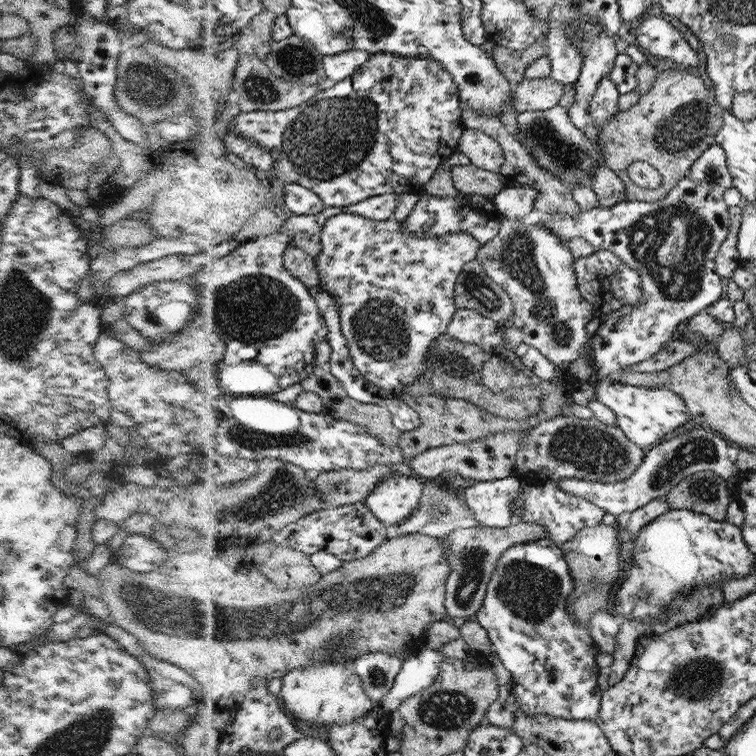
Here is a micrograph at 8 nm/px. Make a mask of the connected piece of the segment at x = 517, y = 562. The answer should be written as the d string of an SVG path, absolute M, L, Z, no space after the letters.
M509 546L499 558L492 578L488 583L488 588L482 601L482 607L475 615L474 620L486 630L491 646L499 656L498 660L508 670L513 677L512 685L514 693L519 702L520 710L527 715L543 715L547 714L551 717L563 718L568 720L594 720L599 716L599 709L602 705L603 691L599 689L599 669L596 665L596 653L599 653L598 646L591 638L591 632L586 631L583 627L574 621L574 617L568 613L567 604L570 600L572 589L575 588L574 579L571 577L570 567L567 565L566 556L563 554L562 547L559 546Z

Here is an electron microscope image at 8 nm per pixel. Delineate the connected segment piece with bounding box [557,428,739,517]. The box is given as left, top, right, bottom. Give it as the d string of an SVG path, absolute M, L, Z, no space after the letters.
M694 428L687 433L672 436L670 440L654 445L644 457L644 464L640 465L630 478L614 483L563 478L557 479L557 488L561 488L568 494L579 496L617 517L622 512L634 512L653 499L666 496L687 476L702 472L714 472L725 479L734 476L739 468L726 453L728 447L729 442L724 438L723 440L696 440L696 428Z

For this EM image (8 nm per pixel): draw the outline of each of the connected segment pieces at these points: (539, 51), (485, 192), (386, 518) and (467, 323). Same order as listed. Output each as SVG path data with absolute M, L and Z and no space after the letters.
M542 36L540 40L537 40L530 48L526 48L522 52L507 46L494 45L490 53L498 70L515 85L525 78L524 73L529 63L547 55L545 36Z
M472 164L453 167L452 181L454 187L464 195L494 197L504 188L499 174L480 169Z
M408 473L386 477L367 498L366 504L386 524L399 525L414 516L423 502L424 483Z
M457 308L448 332L456 340L480 345L485 351L495 351L502 343L501 328L501 324L474 309Z

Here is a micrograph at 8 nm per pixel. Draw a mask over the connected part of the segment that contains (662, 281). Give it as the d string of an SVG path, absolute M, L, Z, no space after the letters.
M716 144L699 158L691 172L662 201L626 201L610 208L599 204L590 210L581 210L573 217L555 217L548 214L543 226L560 240L568 243L573 238L582 238L596 249L611 250L641 276L644 297L637 306L622 306L622 309L610 310L608 314L597 314L587 324L596 378L616 377L633 364L652 358L663 349L676 328L681 328L687 319L704 312L707 306L725 296L725 280L718 274L715 260L721 245L727 240L731 226L730 207L723 197L724 191L734 186L734 178L727 166L727 154Z

